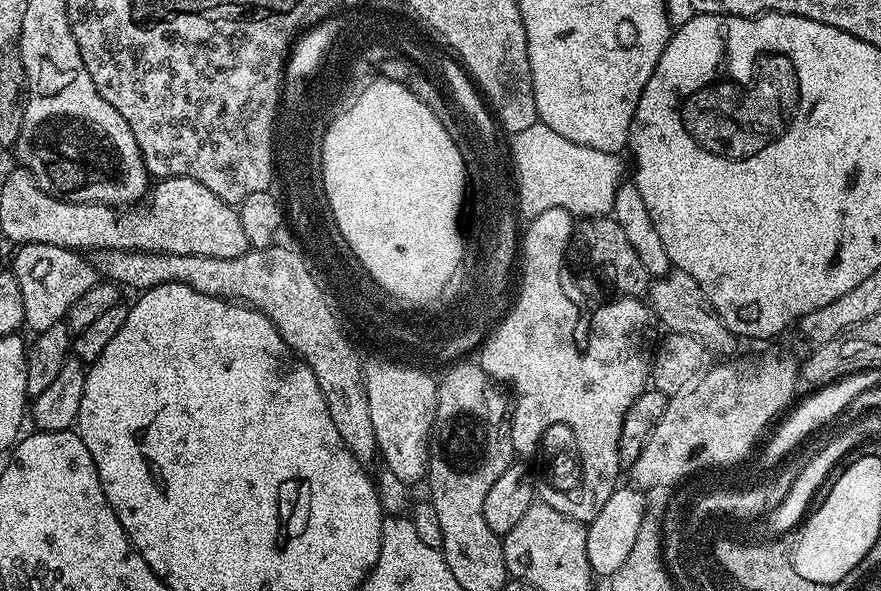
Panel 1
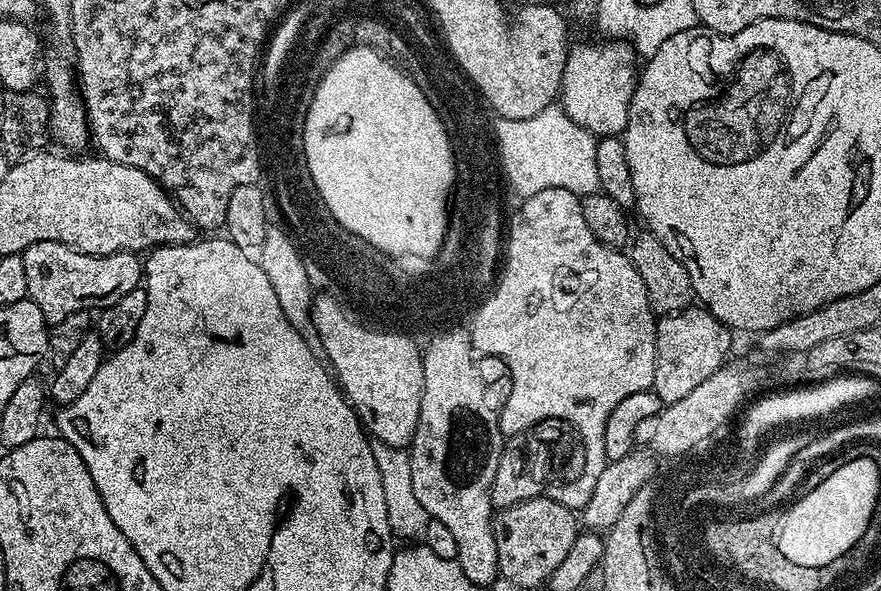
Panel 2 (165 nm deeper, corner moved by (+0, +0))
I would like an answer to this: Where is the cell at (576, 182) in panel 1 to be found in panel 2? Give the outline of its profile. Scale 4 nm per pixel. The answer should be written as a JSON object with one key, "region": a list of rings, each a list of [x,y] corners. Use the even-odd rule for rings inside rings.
{"region":[[[553,106],[534,114],[534,118],[522,118],[521,120],[496,121],[500,132],[501,148],[504,148],[504,161],[508,167],[509,176],[515,181],[518,194],[527,198],[538,194],[542,190],[557,188],[558,190],[570,190],[576,196],[589,196],[591,192],[600,187],[598,182],[598,165],[594,159],[597,137],[586,131],[578,122],[571,120],[563,107]]]}

